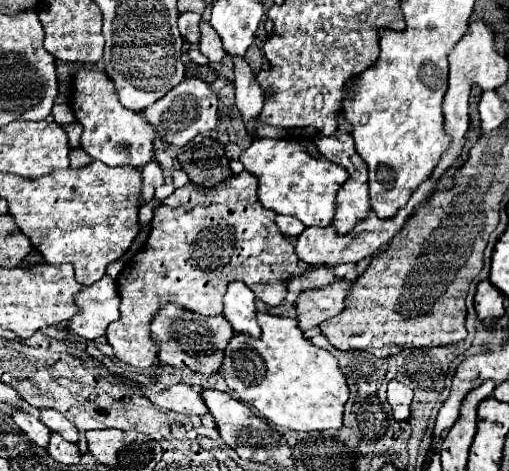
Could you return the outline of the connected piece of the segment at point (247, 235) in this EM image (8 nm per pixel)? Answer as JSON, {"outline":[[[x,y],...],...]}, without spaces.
{"outline":[[[248,171],[240,175],[228,177],[224,183],[212,189],[202,189],[194,183],[188,183],[176,189],[170,197],[162,201],[162,205],[154,211],[154,219],[150,223],[150,237],[140,251],[136,251],[124,265],[120,277],[116,279],[120,287],[120,319],[108,325],[106,337],[114,349],[114,355],[134,367],[156,367],[160,365],[156,357],[156,345],[150,341],[150,321],[156,315],[160,303],[172,301],[182,307],[188,307],[200,315],[220,315],[222,313],[222,297],[226,285],[234,279],[244,281],[248,289],[254,291],[256,299],[266,305],[280,305],[286,297],[286,279],[302,273],[308,265],[300,263],[294,253],[294,245],[284,237],[276,227],[276,213],[260,205],[256,195],[256,177]]]}

